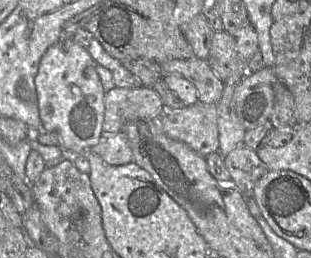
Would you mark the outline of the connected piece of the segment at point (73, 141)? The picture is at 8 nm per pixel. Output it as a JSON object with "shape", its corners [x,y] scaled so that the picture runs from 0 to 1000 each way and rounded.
{"shape":[[[199,147],[135,217],[109,310],[138,492],[148,512],[186,519],[193,570],[222,612],[289,581],[331,519],[338,353],[309,252],[280,186]]]}

